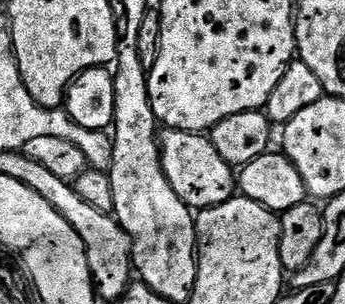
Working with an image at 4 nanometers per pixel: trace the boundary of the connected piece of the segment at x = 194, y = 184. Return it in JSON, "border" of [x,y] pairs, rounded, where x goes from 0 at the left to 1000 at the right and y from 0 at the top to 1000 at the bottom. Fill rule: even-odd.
{"border":[[[510,421],[475,431],[467,447],[472,490],[472,556],[490,612],[513,625],[513,651],[536,664],[557,691],[586,691],[641,678],[641,664],[667,658],[687,632],[687,579],[672,543],[629,507],[617,467],[571,434],[528,434]]]}

